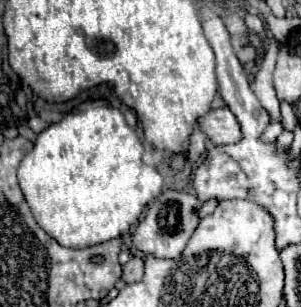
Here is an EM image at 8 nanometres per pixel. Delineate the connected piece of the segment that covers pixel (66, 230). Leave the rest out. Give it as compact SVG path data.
M87 101L87 103L81 103L77 111L69 113L63 117L63 121L55 123L55 125L49 125L35 141L35 147L23 157L19 169L17 169L17 179L21 181L21 191L25 195L25 201L35 217L35 221L41 225L41 229L45 229L45 233L49 233L59 245L63 247L71 247L71 249L83 249L83 247L93 247L93 245L99 245L99 243L105 243L105 241L111 241L111 239L117 239L121 237L123 233L129 233L137 223L139 223L139 217L143 215L145 207L161 193L161 187L163 187L163 179L161 175L145 165L141 161L141 155L143 155L143 145L137 137L137 133L125 123L125 117L121 115L121 111L109 107L105 101Z

